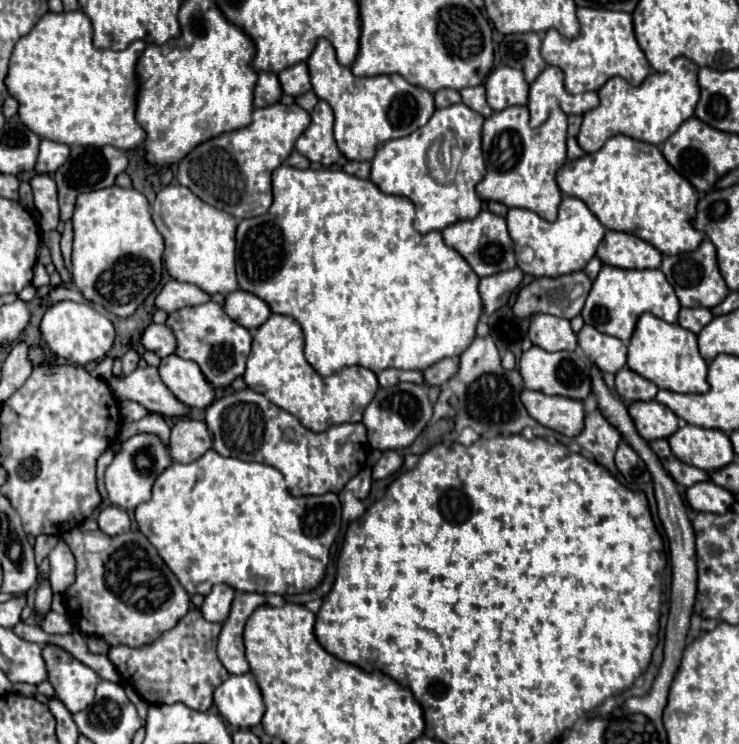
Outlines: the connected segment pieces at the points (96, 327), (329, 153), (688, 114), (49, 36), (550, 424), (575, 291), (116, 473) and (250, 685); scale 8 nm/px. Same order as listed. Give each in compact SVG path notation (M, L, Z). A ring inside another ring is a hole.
M68 300L58 302L46 310L40 322L40 334L44 344L50 348L54 356L64 358L68 364L76 364L76 366L102 360L114 342L114 326L104 314L96 312L90 304L78 304Z
M320 100L310 112L310 118L312 118L310 126L296 140L296 150L310 162L332 166L340 158L340 152L332 136L332 122L334 122L332 108L328 106L328 102Z
M676 58L670 72L650 74L640 86L630 86L624 78L614 76L598 90L600 104L584 114L578 146L592 154L598 152L604 142L616 134L624 134L642 142L662 144L680 128L680 124L694 116L696 102L700 98L698 86L698 66L686 58Z
M80 10L76 12L48 12L38 24L22 36L12 52L10 68L6 76L6 88L12 98L18 100L18 116L24 126L32 128L42 138L80 144L80 146L114 146L120 150L132 150L144 142L146 132L134 118L136 108L136 88L134 88L134 68L144 52L146 42L134 40L126 50L96 50L92 46L92 24L88 16Z
M522 388L520 400L534 420L564 436L578 436L584 426L584 404L576 404L576 400L564 400L564 396L548 396L528 388Z
M584 270L566 274L566 276L558 276L558 278L534 278L528 286L520 288L516 302L512 306L512 312L516 318L530 318L532 314L542 312L542 314L552 314L552 316L572 320L574 316L580 314L580 310L584 306L584 296L588 296L590 286L592 286L592 280L586 276Z
M136 434L118 446L112 464L106 468L104 484L108 498L114 506L124 510L134 510L138 504L150 500L150 488L154 480L172 464L170 446L166 446L156 434Z
M252 672L230 676L214 690L214 706L234 728L252 728L264 716L264 702Z

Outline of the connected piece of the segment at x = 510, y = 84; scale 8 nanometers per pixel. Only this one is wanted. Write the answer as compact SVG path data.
M510 66L494 68L486 78L486 100L492 110L528 102L528 82L524 74Z

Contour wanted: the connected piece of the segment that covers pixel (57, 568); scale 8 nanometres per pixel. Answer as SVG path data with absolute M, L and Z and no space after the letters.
M60 538L56 548L48 554L48 560L50 560L50 584L52 584L52 590L56 594L62 594L64 588L68 588L68 584L72 584L74 580L74 556L68 548L68 544Z

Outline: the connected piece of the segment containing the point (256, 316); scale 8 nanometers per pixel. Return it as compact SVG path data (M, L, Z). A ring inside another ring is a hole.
M236 290L232 294L226 296L224 300L224 312L238 322L240 326L248 328L248 330L256 330L260 324L264 324L268 320L268 316L272 314L268 304L264 300L260 300L256 294L244 292L244 290Z

